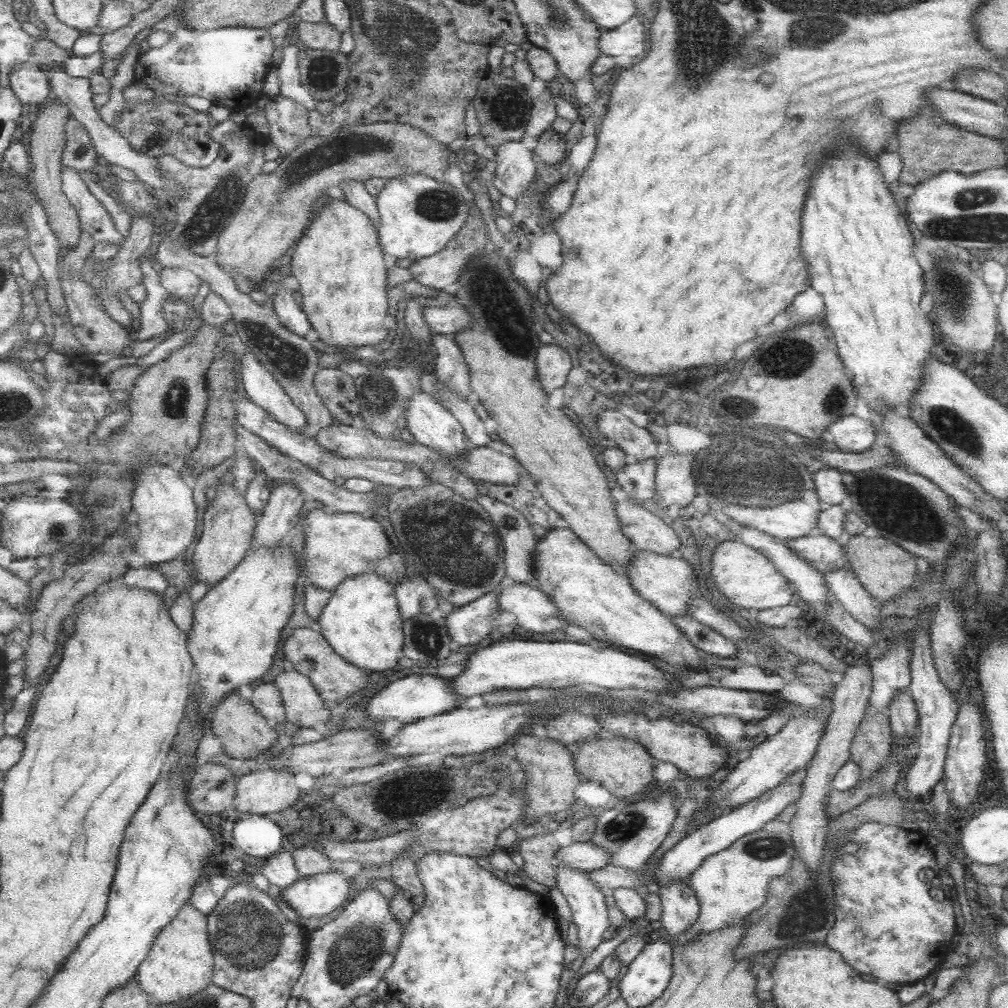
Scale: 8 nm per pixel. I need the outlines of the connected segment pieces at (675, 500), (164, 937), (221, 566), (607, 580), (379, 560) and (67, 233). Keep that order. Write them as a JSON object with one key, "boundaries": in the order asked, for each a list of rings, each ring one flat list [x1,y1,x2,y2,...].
{"boundaries":[[[675,454,659,458,657,470,657,494,665,508,689,506,697,498,697,484,693,476,695,454]],[[185,904,177,920,161,932,157,938,157,944,153,946,153,952,141,964,139,968,139,982,141,988,151,996,153,1006,167,1006,167,1004,179,1004,183,1000,189,1000,197,996,199,992,205,992,213,984,217,966,217,954,213,950,213,942,209,938,209,916,193,908,191,904]],[[233,472,225,474,221,478,221,484,217,488,215,500,207,506,205,512,205,524,203,524,203,536,199,538,195,552,193,552,193,566,197,574,197,582,209,584,209,588,221,584,221,580,227,580,243,562,245,556,251,552,253,534,257,528,259,518,253,514,253,508,247,504,247,498,243,492,235,486]],[[551,530,547,536,543,536,537,544,535,584,515,582,505,590,501,590,497,600,505,616,515,616,517,624,531,632,557,632,563,626,581,626,595,640,613,642,621,648,631,648,643,654,651,654,651,658,665,660,667,664,681,664,697,672,705,670,705,658,703,658,705,654,683,634,675,618,663,614,651,600,645,600,637,592,633,580,627,574,621,574,621,570,607,564,597,552,593,552,585,542,581,542,577,532,573,530]],[[315,508,303,522,301,532,305,534,303,574,307,574,311,580,311,586,305,592,305,612,309,614,311,620,319,620,323,610,331,602,335,590,355,576,381,574,393,586,409,580,409,564,401,554,397,554,391,540,387,538,385,528,377,520,371,520,369,516,341,512,331,516,321,508]],[[51,100,47,106,41,108,37,120,31,124,31,142,29,142,29,150,31,150,31,160,33,160,33,178,29,180,29,186,33,188,33,194,41,200,41,204,45,206,47,214,49,214,49,224,53,226,53,230,57,232,57,236,63,240,63,252,69,248,77,248,79,240,81,240,81,216,77,214,77,210,71,206,69,196,63,192,63,154,65,154,65,126,67,122,73,118,71,110,59,100]]]}

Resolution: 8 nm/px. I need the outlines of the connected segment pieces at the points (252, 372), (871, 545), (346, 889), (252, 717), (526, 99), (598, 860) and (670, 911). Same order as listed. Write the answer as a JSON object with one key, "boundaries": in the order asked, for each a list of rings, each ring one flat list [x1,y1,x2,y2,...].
{"boundaries":[[[249,350,241,356,241,382,243,390,257,408,263,408,273,420,285,424,293,432,309,426,309,418,293,404,293,398,285,392,281,380]],[[863,534,851,536,847,540,847,544,843,546,843,550,845,550,847,568,855,574,855,578,861,582,861,586,879,604,883,604,885,600,891,600,893,596,901,594,901,592,907,592,907,588,915,580,915,574,921,572,921,564,915,556,911,556,903,548,897,548,897,544,891,544,879,536,873,536,873,538,867,538]],[[341,872,303,876,295,886,281,890,281,896,301,918,331,916,351,902,351,878]],[[233,692,233,694,225,696,225,700,213,712,211,722,213,722,211,730,223,742,223,750,229,756,229,762,237,764,237,766,243,760,255,760,257,754,265,752,269,746,273,746,277,742,275,728,271,728,267,724,267,718,261,714,261,710,255,704,247,702,245,696,241,696,239,692]],[[489,74,481,82,479,92,473,100,473,106,477,112,477,120,481,124,481,136,491,148,503,146,507,142,521,142,527,134,527,126,535,108,533,96,529,94,529,90,515,78,505,78,501,74]],[[573,842,573,846,561,848,555,856,557,866,571,866,585,874,607,868,613,864,613,854,595,842]],[[685,880,671,882,669,886,661,886,663,900,663,918,661,926,667,930,667,936,677,942,677,938,695,926,701,916,701,904,691,886]]]}

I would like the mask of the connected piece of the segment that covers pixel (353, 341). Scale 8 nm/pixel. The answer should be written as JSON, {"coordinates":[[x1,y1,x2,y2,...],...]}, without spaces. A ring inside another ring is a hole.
{"coordinates":[[327,198,321,202,313,224,307,228,307,234,297,246,291,274,293,284,303,294,303,310,309,314,313,330,319,334,321,342,347,350,385,342,391,330,391,322,385,318,389,314,389,262,391,260,385,256,385,248,381,246,379,228,369,214,353,208,347,200]]}

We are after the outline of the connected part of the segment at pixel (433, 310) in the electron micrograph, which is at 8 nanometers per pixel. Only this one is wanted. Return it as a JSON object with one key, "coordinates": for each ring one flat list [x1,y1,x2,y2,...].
{"coordinates":[[457,300,447,304,447,308,429,306,425,308,425,322,437,336,455,336,463,328,469,328,471,324,471,312,465,310]]}

